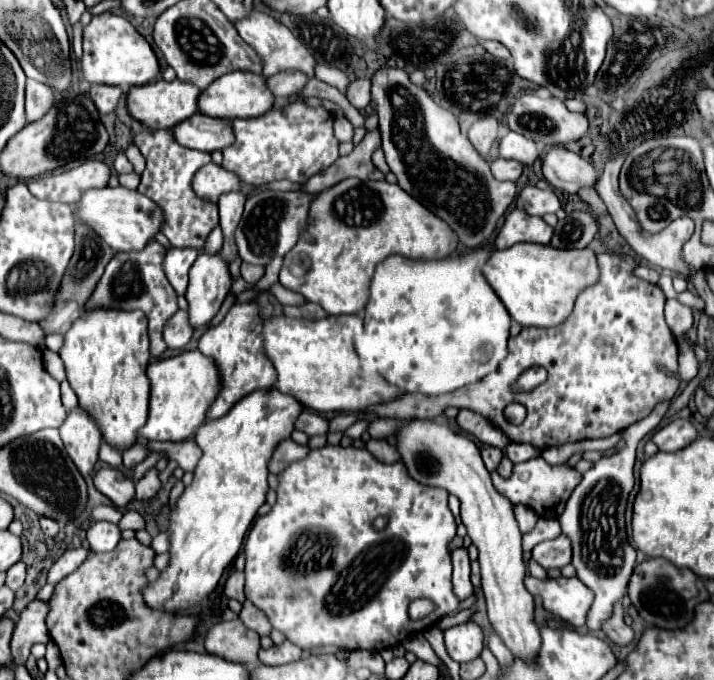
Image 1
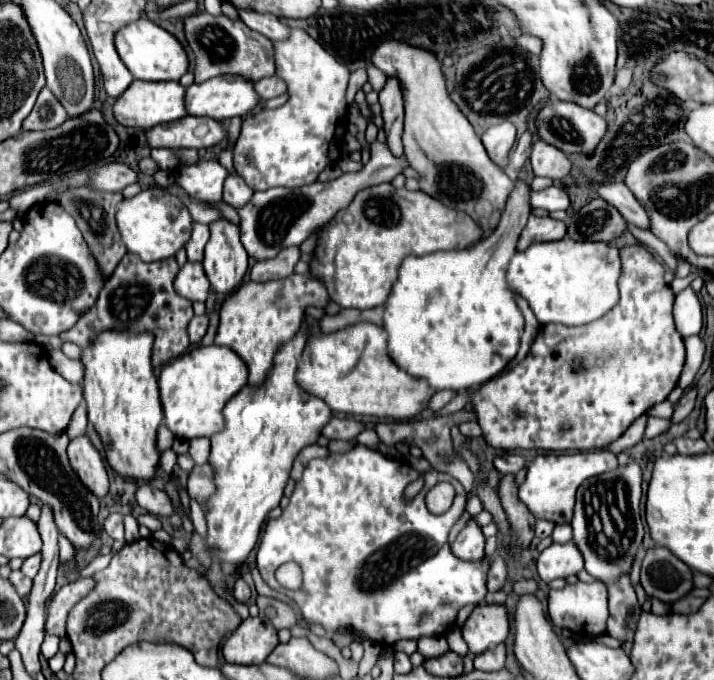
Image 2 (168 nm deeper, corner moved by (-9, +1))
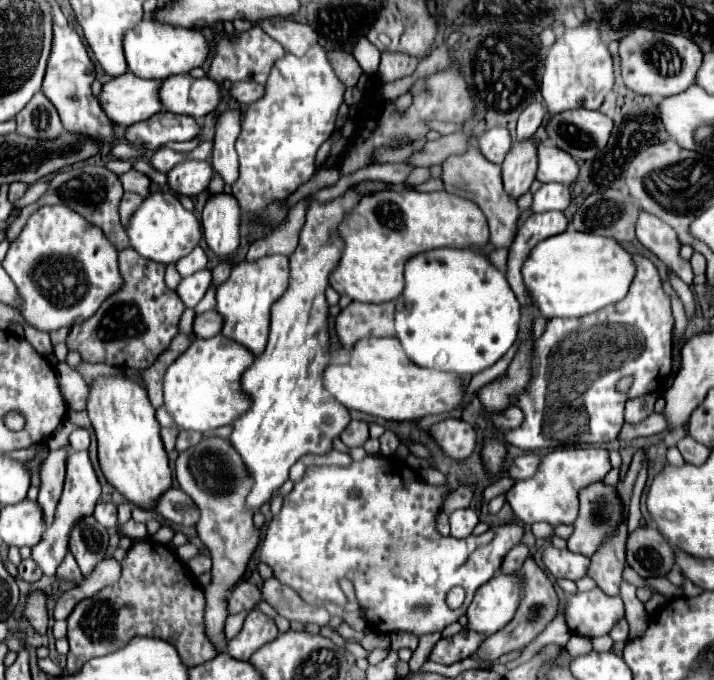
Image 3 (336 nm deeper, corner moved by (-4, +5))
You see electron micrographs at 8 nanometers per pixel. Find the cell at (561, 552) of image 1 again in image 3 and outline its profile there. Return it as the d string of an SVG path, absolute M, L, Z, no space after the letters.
M547 546L543 550L543 564L555 578L579 580L587 574L589 558L585 558L583 554L575 554L569 548Z

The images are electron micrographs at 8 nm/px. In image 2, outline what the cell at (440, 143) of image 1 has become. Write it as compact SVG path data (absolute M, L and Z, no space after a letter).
M386 40L384 44L380 44L374 50L372 64L376 68L380 68L382 72L386 72L386 76L394 74L402 82L404 100L406 100L406 104L404 104L406 118L404 118L404 136L402 136L404 156L408 158L410 166L422 176L420 190L426 192L428 196L440 200L442 204L446 204L450 208L458 208L458 210L466 212L468 216L472 216L482 226L484 234L488 236L498 226L500 214L502 214L504 204L512 192L514 182L506 176L506 172L502 168L498 168L496 164L492 164L492 160L488 160L488 154L486 154L480 138L476 136L472 124L456 108L456 104L452 104L452 100L446 92L442 64L438 62L436 54L432 54L424 48L412 48L412 46L404 44L404 40Z

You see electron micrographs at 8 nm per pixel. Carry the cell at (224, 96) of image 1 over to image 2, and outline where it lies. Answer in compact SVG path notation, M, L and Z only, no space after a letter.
M216 76L204 84L190 84L184 96L188 114L214 120L246 116L258 102L252 82L242 76Z

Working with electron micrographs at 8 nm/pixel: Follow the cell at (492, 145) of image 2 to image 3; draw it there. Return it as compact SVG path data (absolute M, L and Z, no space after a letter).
M489 128L487 132L483 132L479 138L477 138L477 144L479 144L479 150L481 154L493 162L493 164L503 164L509 148L511 148L511 136L509 136L509 130L507 128Z

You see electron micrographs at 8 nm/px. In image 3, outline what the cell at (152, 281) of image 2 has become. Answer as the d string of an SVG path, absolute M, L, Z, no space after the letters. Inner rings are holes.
M133 248L119 252L119 270L123 284L101 308L85 322L71 328L67 346L77 350L85 362L103 362L119 368L149 368L179 334L179 320L185 304L175 290L165 284L165 264L141 258ZM137 272L143 276L137 278Z

